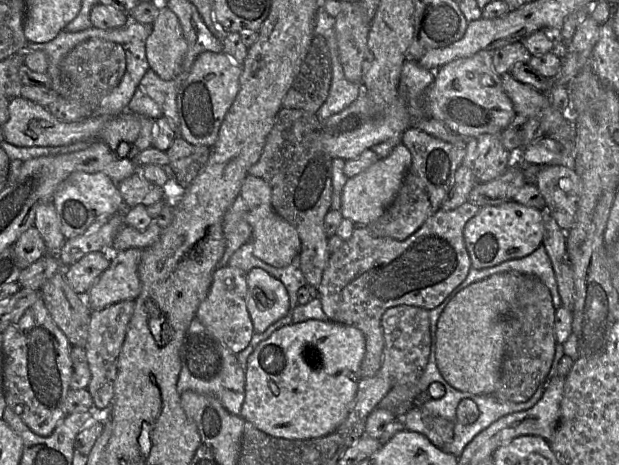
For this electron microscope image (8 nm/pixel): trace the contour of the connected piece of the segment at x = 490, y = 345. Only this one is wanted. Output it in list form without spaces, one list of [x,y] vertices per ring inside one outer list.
[[[502,272],[471,283],[441,313],[435,335],[435,357],[441,375],[455,389],[474,395],[493,395],[497,389],[505,351],[504,323],[522,276]]]

